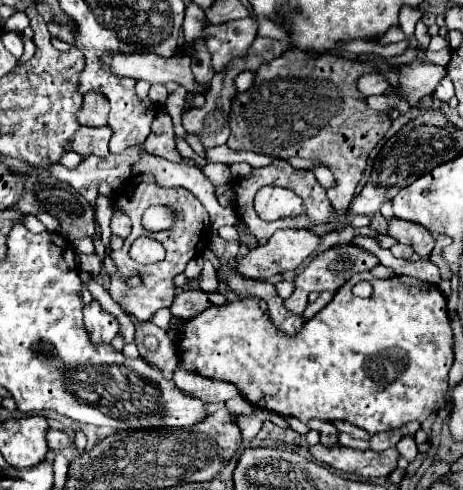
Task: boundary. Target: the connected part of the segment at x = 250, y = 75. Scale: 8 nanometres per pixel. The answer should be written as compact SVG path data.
M243 70L243 72L235 78L235 88L237 88L237 92L245 92L245 90L249 90L251 84L253 84L253 78L255 78L255 72Z

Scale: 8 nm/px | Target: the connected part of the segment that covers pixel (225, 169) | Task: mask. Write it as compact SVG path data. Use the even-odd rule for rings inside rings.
M205 164L203 174L205 174L215 186L227 184L229 178L231 178L231 174L229 174L229 166L227 166L227 164Z

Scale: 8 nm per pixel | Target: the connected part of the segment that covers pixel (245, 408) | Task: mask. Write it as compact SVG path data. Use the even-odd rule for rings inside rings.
M235 396L235 398L227 400L225 408L229 408L229 412L233 412L235 416L251 416L253 414L253 406L241 396Z

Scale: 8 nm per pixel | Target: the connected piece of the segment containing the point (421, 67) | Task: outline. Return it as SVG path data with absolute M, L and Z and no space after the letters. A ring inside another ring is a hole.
M415 60L415 62L401 68L401 76L399 76L401 86L397 88L397 92L409 104L417 104L417 100L435 92L435 86L439 84L439 80L445 74L447 72L441 66L421 64Z

